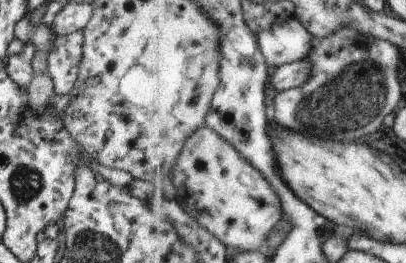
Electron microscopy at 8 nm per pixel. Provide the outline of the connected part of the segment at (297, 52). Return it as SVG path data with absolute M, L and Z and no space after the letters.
M291 17L285 26L263 30L258 38L272 71L286 64L306 61L311 56L315 40L307 26L296 17Z

